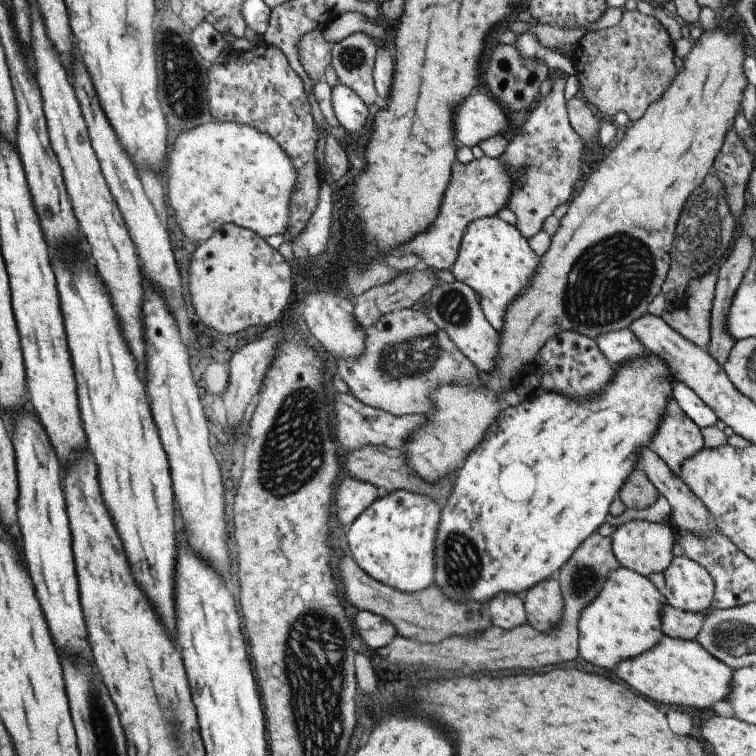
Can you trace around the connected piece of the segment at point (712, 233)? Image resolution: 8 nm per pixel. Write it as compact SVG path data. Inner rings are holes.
M712 168L704 178L704 182L688 196L676 226L670 251L670 270L661 288L666 300L666 310L675 310L682 303L691 281L708 274L716 264L720 264L733 239L735 228L736 220L732 216L732 210L728 208L728 196L724 184L720 182L720 176L716 176L716 168Z

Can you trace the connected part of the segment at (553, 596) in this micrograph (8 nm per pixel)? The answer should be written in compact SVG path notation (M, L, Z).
M553 576L532 586L522 595L527 622L537 631L552 632L551 627L562 614L562 593L558 579Z

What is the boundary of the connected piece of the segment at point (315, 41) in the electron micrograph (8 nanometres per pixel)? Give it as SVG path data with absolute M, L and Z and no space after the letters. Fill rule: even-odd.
M318 28L304 34L298 42L298 60L315 82L324 80L324 72L331 65L332 45L324 38L323 30Z

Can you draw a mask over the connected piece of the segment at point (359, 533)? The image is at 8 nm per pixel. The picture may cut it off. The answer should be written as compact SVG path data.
M396 490L378 497L350 526L346 535L349 554L368 576L399 591L430 588L434 585L440 514L442 508L432 497L416 491Z

